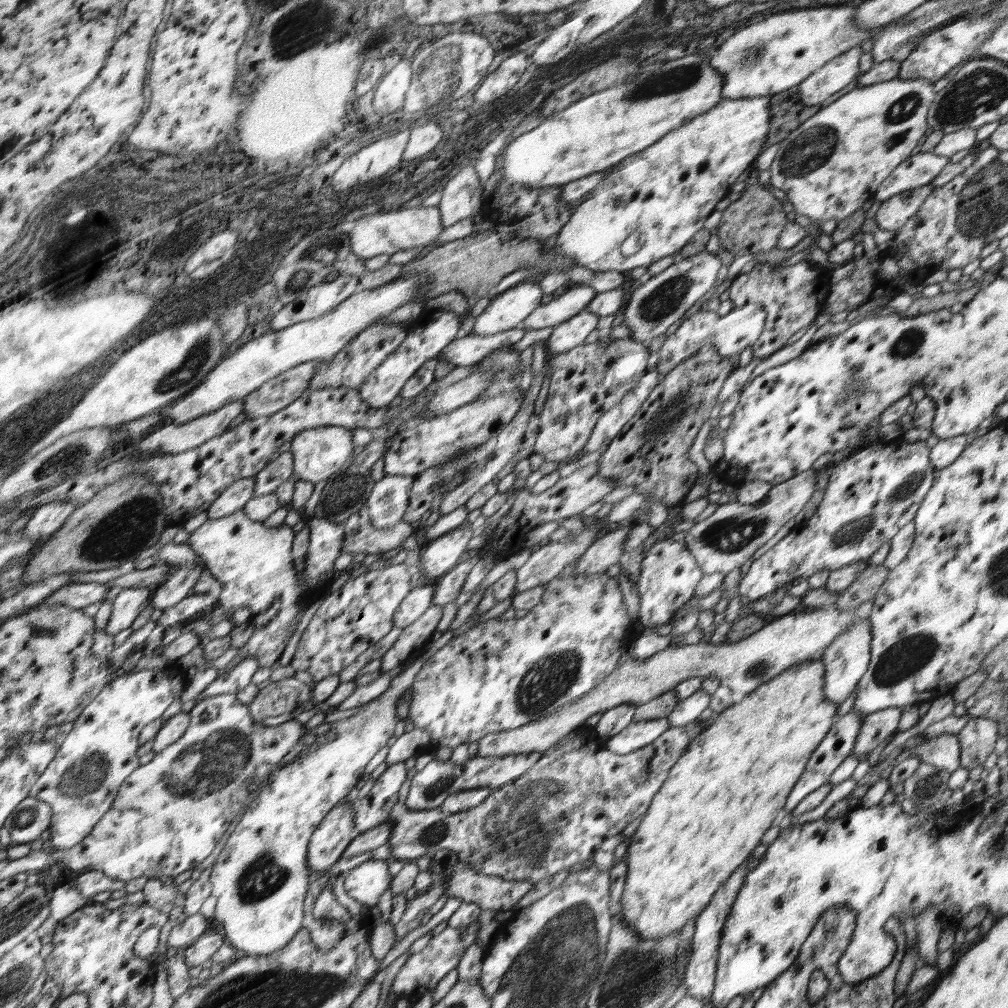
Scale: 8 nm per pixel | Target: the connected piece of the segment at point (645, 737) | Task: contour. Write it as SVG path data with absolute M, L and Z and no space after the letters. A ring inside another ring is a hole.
M667 718L630 724L608 740L608 750L626 755L651 744L669 729Z

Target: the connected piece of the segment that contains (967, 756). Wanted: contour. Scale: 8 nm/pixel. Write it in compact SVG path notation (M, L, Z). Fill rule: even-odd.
M970 717L957 735L962 753L960 767L974 769L993 753L997 741L998 723L983 717Z

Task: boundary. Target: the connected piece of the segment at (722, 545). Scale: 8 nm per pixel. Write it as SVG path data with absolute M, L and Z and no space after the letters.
M812 468L785 482L773 485L766 498L754 505L743 504L738 500L721 504L714 510L712 516L708 516L702 522L694 523L689 531L686 530L684 542L687 546L691 546L691 553L699 561L699 567L705 574L713 572L728 574L734 568L741 567L760 546L764 546L788 522L793 522L814 494L819 471L820 469Z

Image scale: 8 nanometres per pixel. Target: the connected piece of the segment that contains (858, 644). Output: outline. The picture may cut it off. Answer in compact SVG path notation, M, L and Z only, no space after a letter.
M864 617L864 621L858 621L850 629L844 629L844 633L836 637L832 644L822 652L824 661L824 688L822 688L822 698L834 701L839 705L850 696L856 689L860 678L864 676L870 664L870 652L872 642L872 623L869 617Z

